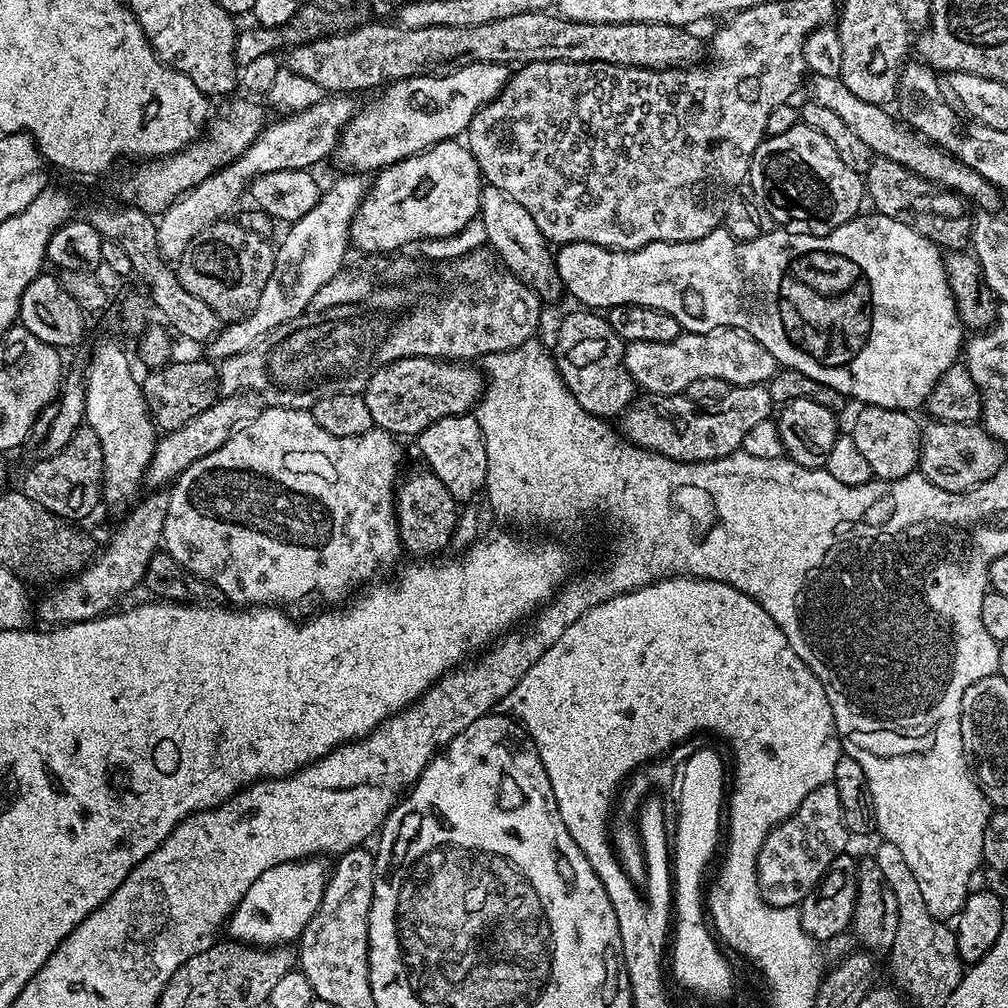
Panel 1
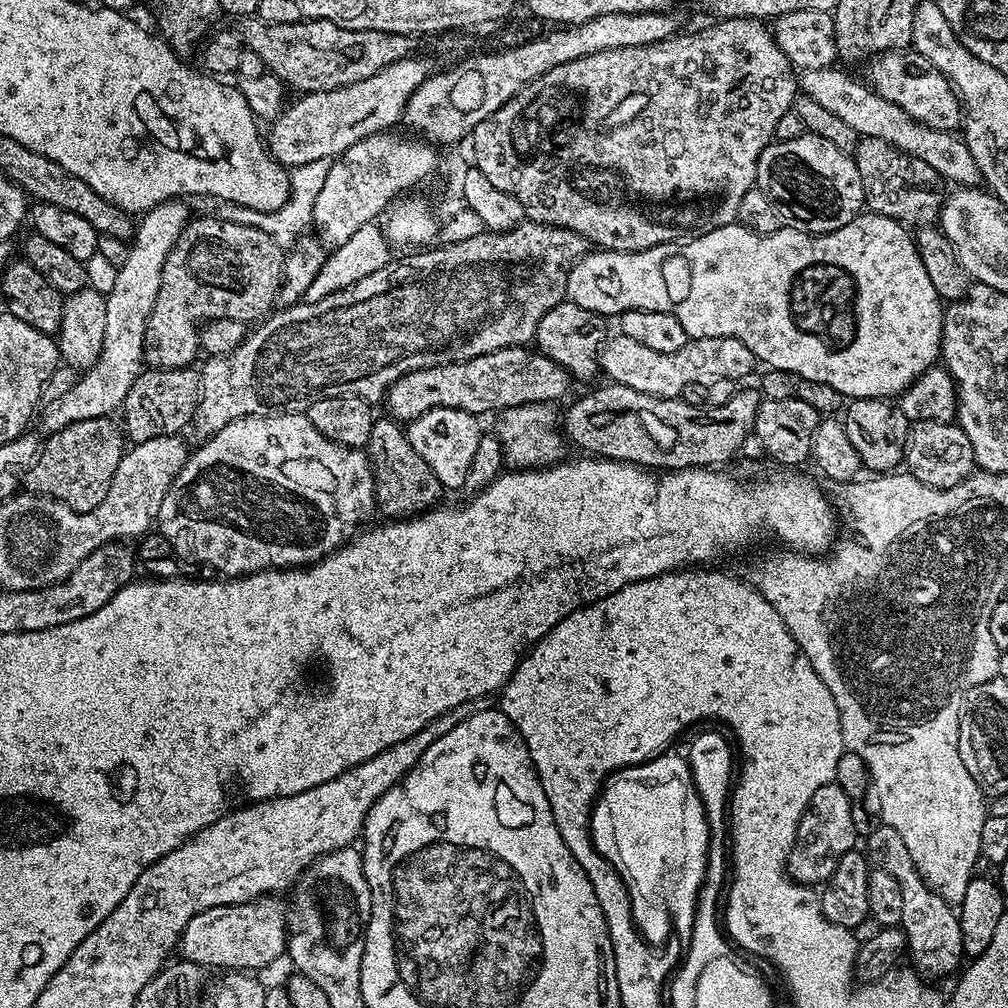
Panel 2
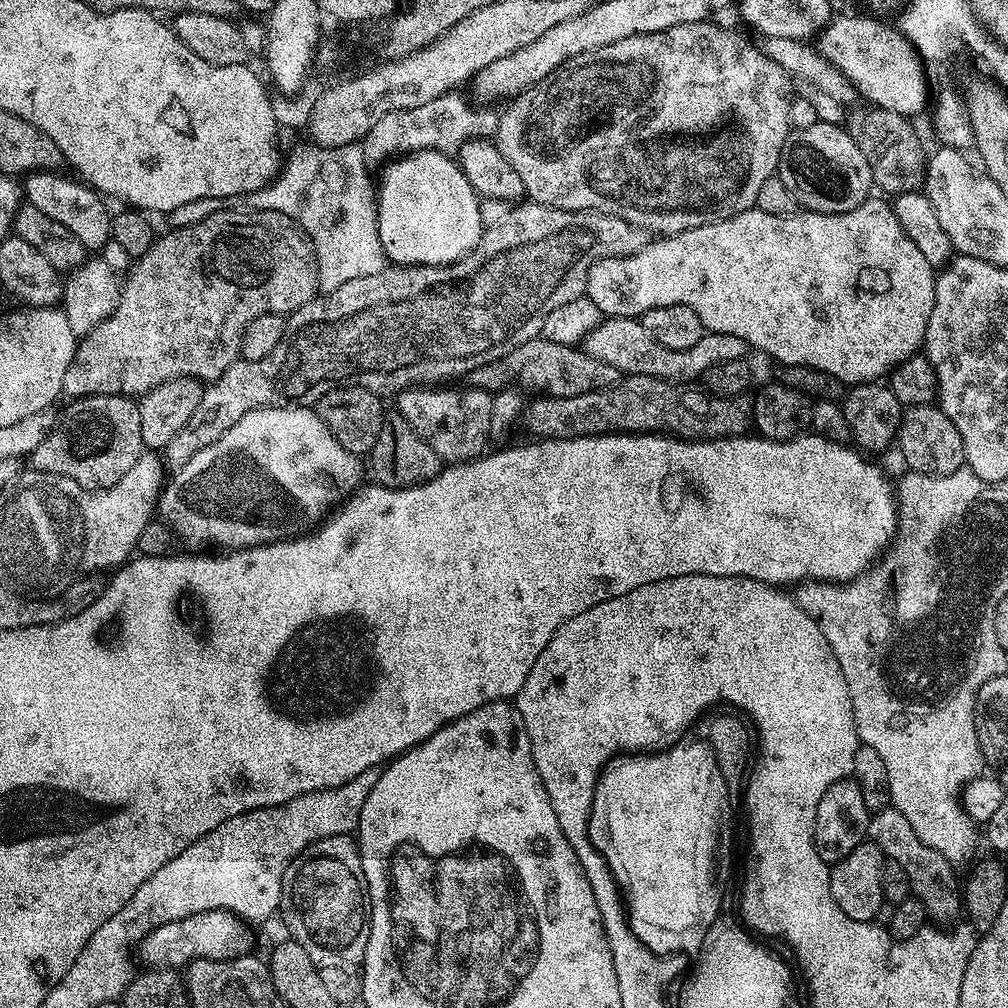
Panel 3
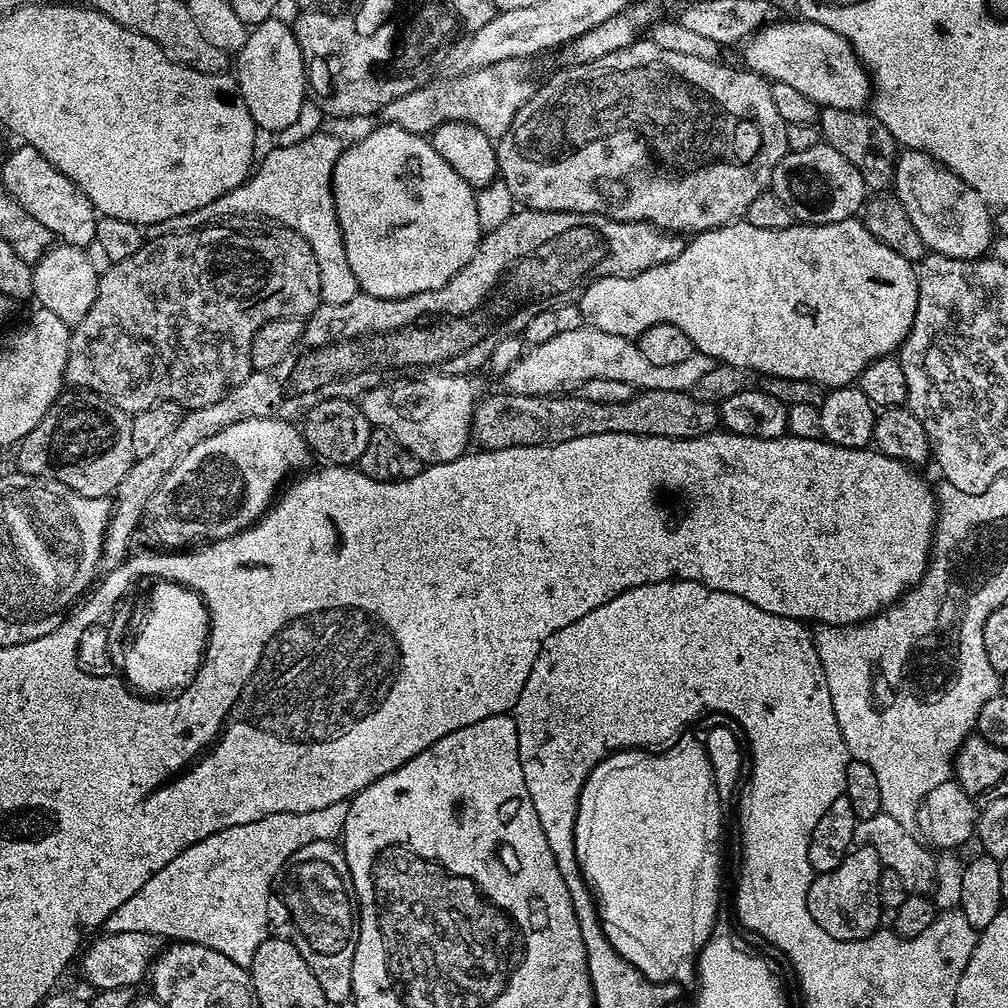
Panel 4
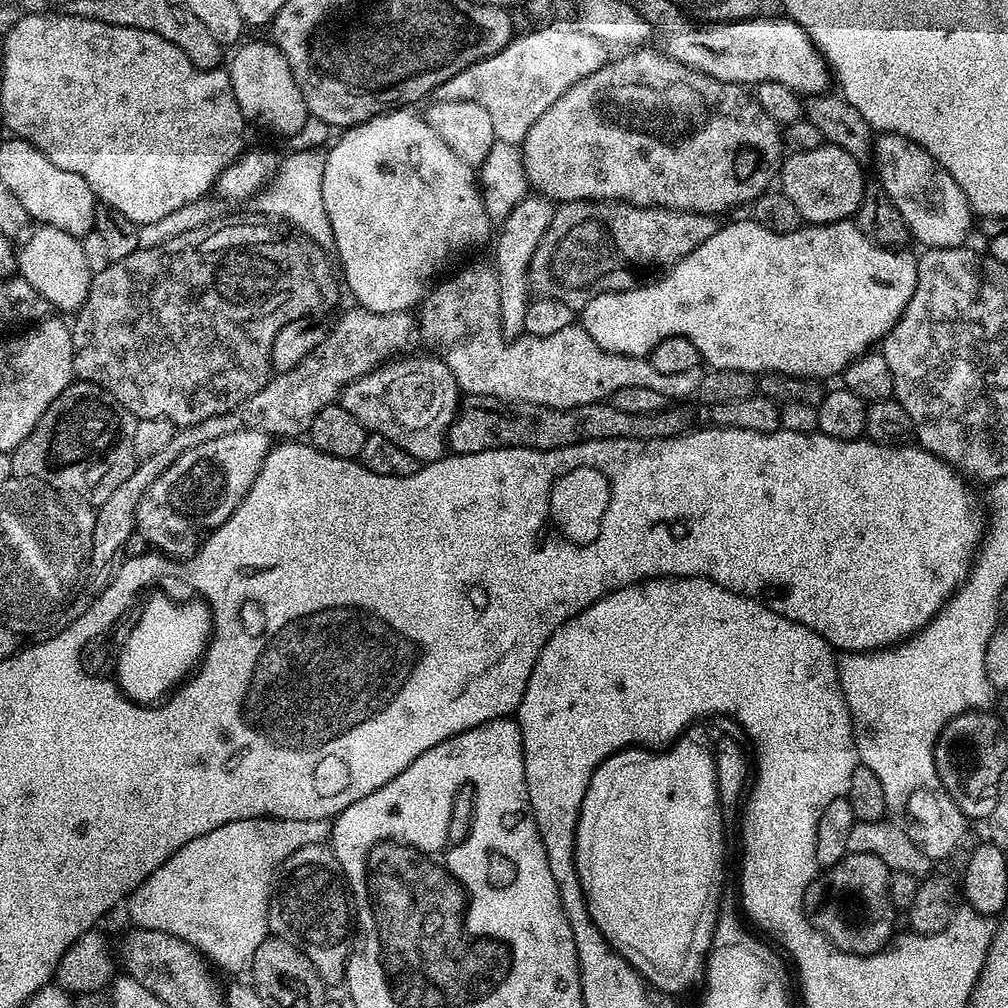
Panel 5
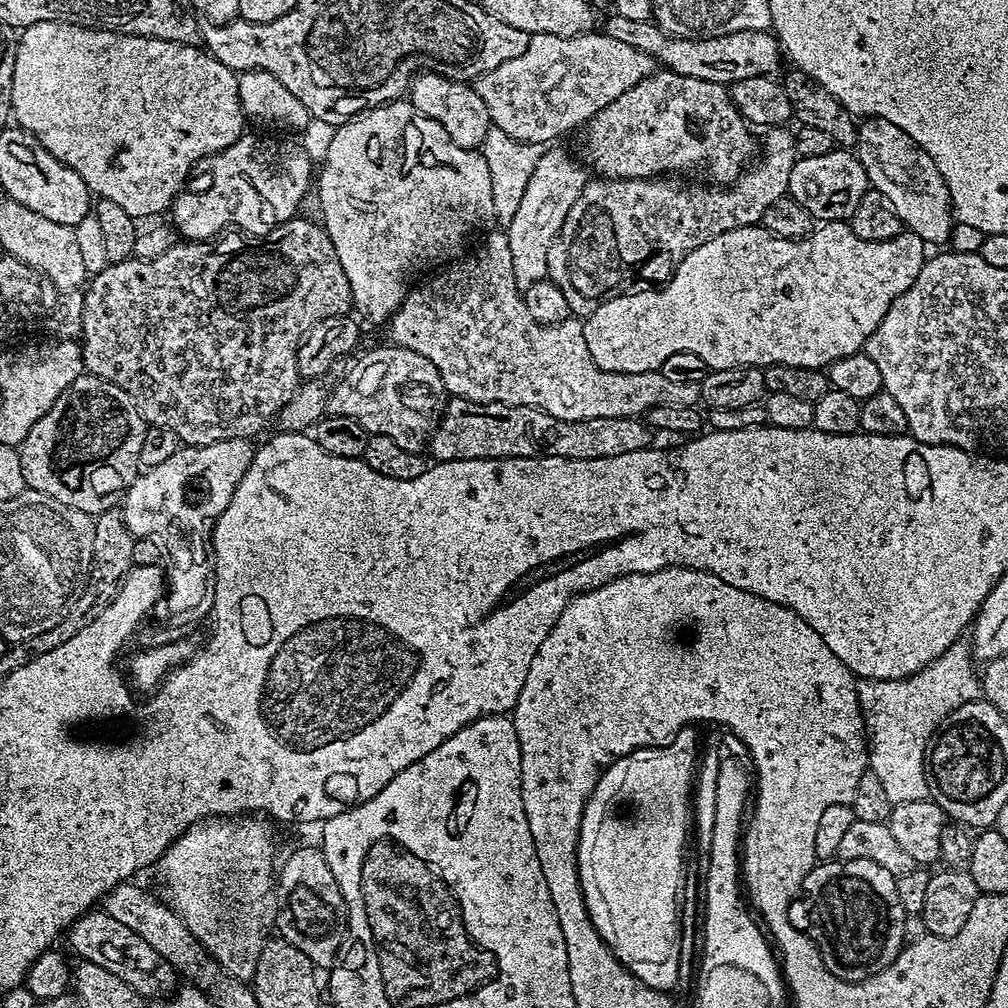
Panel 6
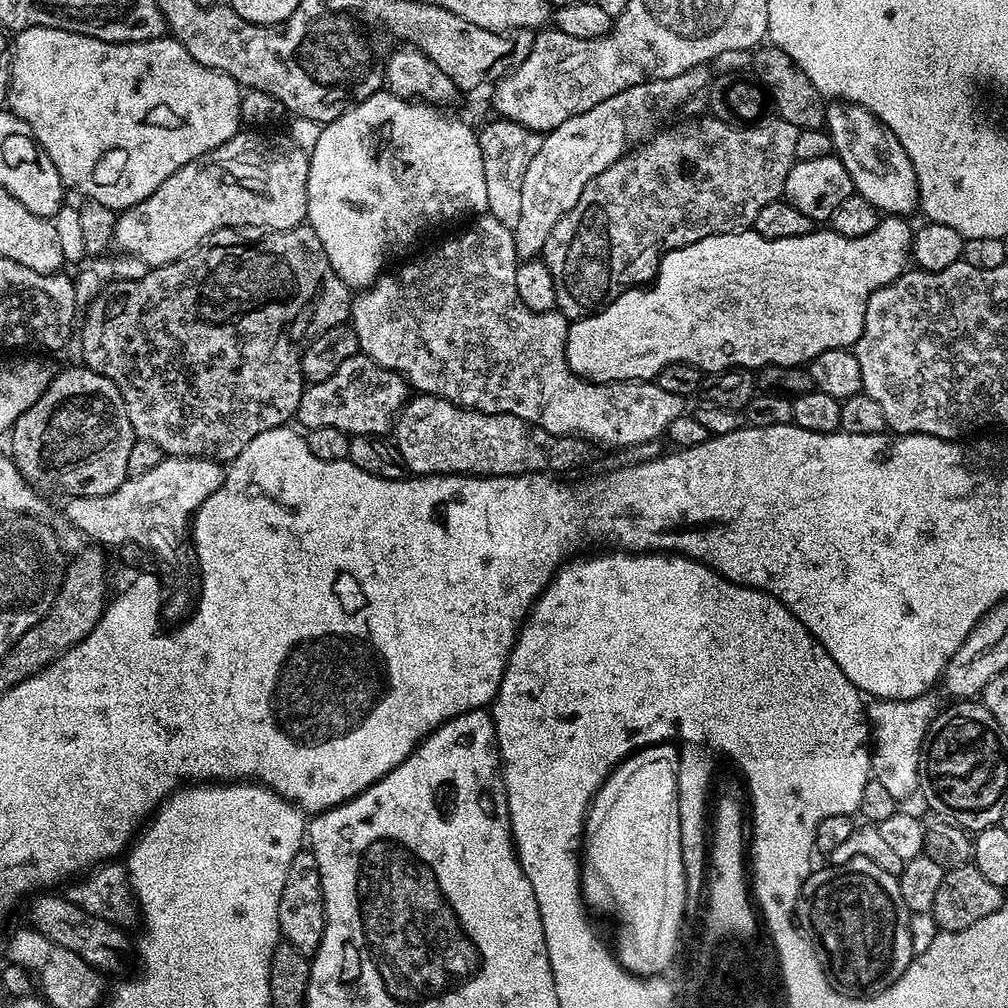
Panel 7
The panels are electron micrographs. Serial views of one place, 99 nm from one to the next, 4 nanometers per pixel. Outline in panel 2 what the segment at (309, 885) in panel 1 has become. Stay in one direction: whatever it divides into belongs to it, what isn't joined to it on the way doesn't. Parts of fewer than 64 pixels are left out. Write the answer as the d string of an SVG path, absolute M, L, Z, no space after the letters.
M276 894L259 896L245 904L227 904L202 910L186 922L186 930L180 932L178 952L181 957L205 970L256 970L275 962L285 955L288 946L288 918L286 904Z

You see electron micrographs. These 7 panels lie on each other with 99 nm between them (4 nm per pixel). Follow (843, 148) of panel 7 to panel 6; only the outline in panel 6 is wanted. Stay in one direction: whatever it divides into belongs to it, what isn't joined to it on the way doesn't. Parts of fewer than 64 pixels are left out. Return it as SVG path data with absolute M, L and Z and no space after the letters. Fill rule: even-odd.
M870 116L859 121L854 152L866 170L869 185L887 198L905 229L918 234L929 245L943 240L945 243L951 237L954 217L948 187L942 174L938 174L938 166L934 166L934 158L924 156L922 160L910 134L894 126L894 122L886 122L886 118ZM920 160L924 163L924 180L919 180Z

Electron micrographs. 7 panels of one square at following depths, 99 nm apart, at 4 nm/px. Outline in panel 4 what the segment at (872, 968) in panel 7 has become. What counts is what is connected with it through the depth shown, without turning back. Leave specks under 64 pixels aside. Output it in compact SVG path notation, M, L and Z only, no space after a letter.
M853 847L844 861L834 870L819 873L813 879L808 891L808 909L830 934L839 940L867 940L873 932L881 927L880 914L882 907L879 900L879 876L882 865L875 850Z

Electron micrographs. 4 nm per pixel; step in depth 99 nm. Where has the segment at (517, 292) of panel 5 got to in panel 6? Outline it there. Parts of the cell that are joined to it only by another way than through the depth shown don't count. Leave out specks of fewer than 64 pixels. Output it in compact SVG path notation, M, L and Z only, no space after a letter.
M560 146L549 147L542 154L530 176L526 190L523 191L522 202L519 203L514 218L506 225L514 282L521 290L547 277L550 246L558 230L562 230L566 214L570 214L574 202L578 202L588 180L587 173L584 174L579 162L570 153L556 147Z

